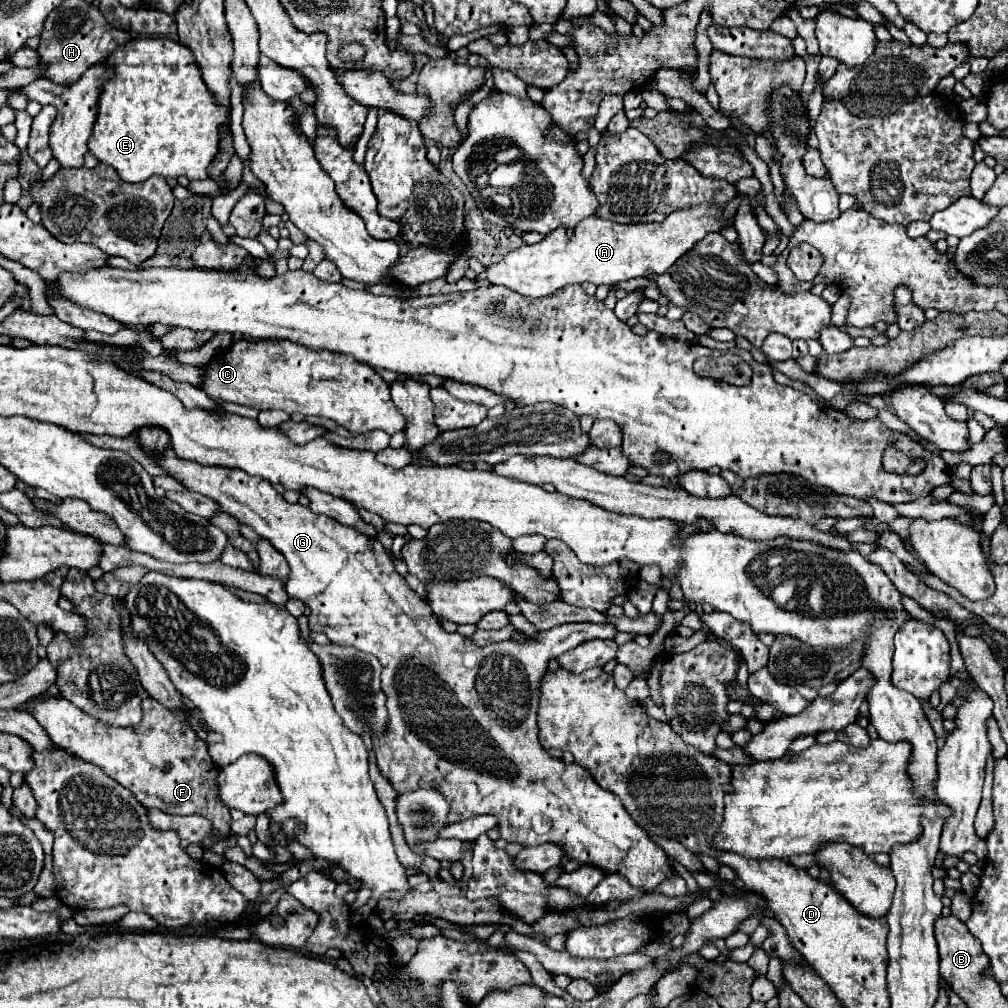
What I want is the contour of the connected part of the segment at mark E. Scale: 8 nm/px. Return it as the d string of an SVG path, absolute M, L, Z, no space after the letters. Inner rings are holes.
M169 37L131 39L127 45L117 47L107 57L107 63L115 67L117 73L103 85L97 123L89 137L89 151L101 163L111 165L127 183L141 183L153 175L165 179L177 179L181 175L189 179L209 179L209 167L215 155L219 155L221 131L229 131L231 109L219 105L215 95L205 87L201 69L189 47Z

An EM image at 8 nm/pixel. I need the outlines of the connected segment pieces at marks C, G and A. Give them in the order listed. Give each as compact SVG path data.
M239 339L235 341L229 349L219 351L213 355L213 359L199 367L203 371L201 377L201 389L215 399L231 401L237 405L253 407L259 411L271 411L271 409L281 409L285 413L301 413L301 415L319 415L327 417L345 429L349 429L353 435L363 435L367 431L383 429L389 435L403 431L407 424L407 419L393 405L389 385L377 375L369 365L355 361L349 355L339 355L331 351L313 351L303 345L297 345L293 341L281 341L281 347L285 349L281 359L271 361L267 357L267 345L265 341L259 339Z
M167 445L165 455L153 455L153 459L185 489L211 497L221 511L233 515L239 523L249 525L261 539L267 539L285 555L293 575L293 581L287 581L285 589L289 597L301 599L311 607L311 631L321 631L329 641L357 647L381 661L381 687L387 695L389 725L387 733L373 741L373 751L381 773L391 781L395 791L429 785L437 787L451 805L449 823L491 813L499 819L503 839L523 843L525 847L557 843L577 863L601 867L605 873L619 871L639 889L653 889L669 875L671 867L665 851L631 819L617 795L601 789L585 767L551 757L537 737L537 689L549 659L591 639L613 639L617 627L611 623L571 623L541 631L539 637L533 637L533 641L523 645L501 641L477 647L467 637L447 633L441 627L441 621L433 615L431 607L411 591L405 579L395 571L393 561L377 539L369 539L327 515L317 515L309 507L285 501L269 481L251 477L241 469L209 467L177 459L171 445Z
M731 199L727 205L723 207L713 207L713 205L697 205L697 207L689 207L689 209L679 209L673 211L671 215L665 217L665 221L661 223L635 223L635 225L621 225L621 223L613 223L613 221L605 221L599 217L593 219L585 219L577 225L577 233L573 237L567 237L565 231L551 231L549 235L543 237L543 241L539 241L537 245L523 245L511 253L505 255L503 261L487 265L483 269L483 273L479 273L475 279L483 281L489 279L493 285L505 285L521 295L527 297L547 297L551 293L555 293L557 289L571 285L571 283L595 283L595 285L615 285L619 281L627 281L633 277L643 277L649 271L655 273L665 273L685 251L689 251L697 241L701 241L707 233L711 231L721 231L725 223L733 223L733 215L739 207L739 199Z

